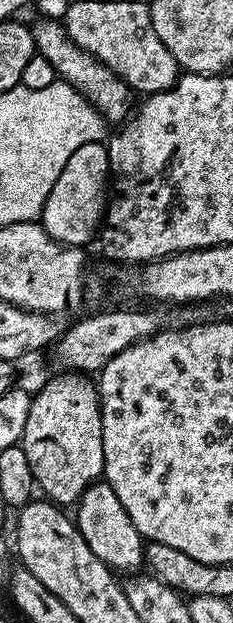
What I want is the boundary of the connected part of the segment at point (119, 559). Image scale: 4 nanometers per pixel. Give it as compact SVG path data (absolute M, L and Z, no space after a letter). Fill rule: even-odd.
M105 482L90 484L85 494L81 494L79 503L73 512L73 519L93 554L101 562L107 564L111 570L119 574L122 574L121 572L135 574L144 567L145 541L143 535L137 530L137 526L133 526L133 518L129 518L125 506L121 506L121 498L113 494L113 486Z

